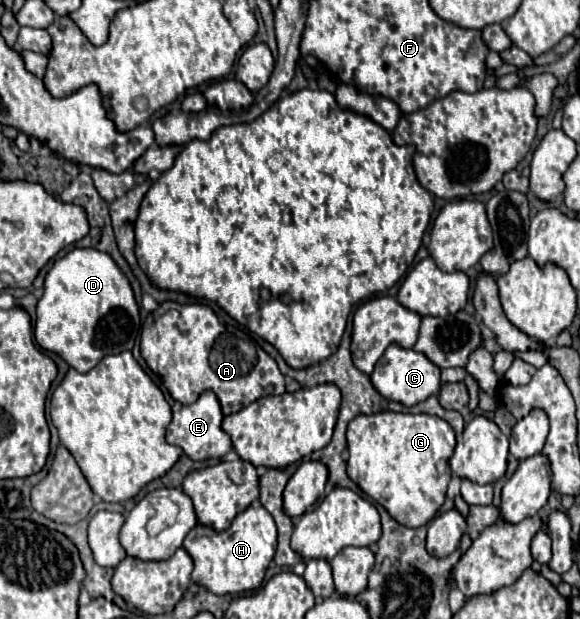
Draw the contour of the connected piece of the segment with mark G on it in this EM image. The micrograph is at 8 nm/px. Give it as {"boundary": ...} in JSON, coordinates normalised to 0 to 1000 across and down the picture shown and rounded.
{"boundary":[[[653,666],[616,672],[598,691],[598,766],[688,847],[733,850],[767,811],[778,775],[774,740],[784,727],[784,698],[757,672]]]}

